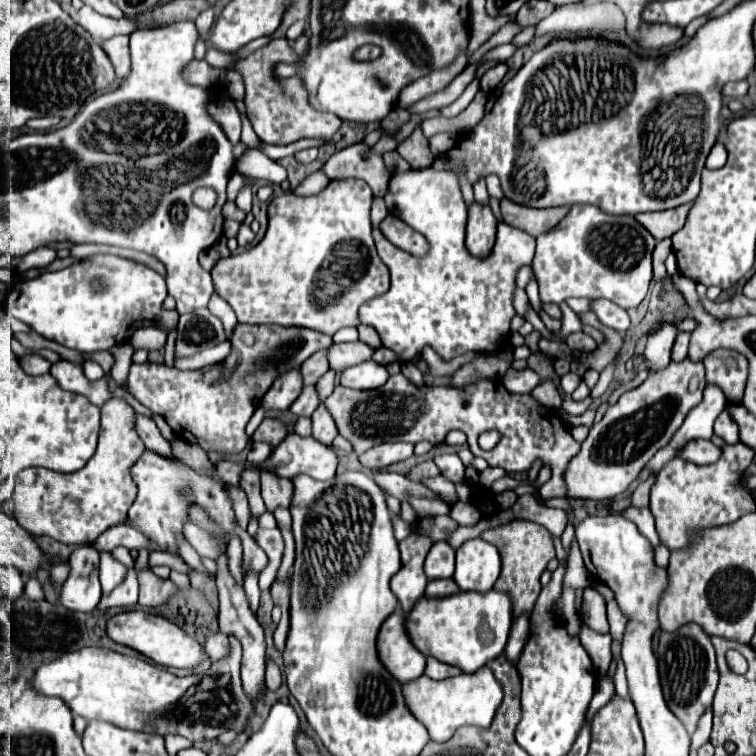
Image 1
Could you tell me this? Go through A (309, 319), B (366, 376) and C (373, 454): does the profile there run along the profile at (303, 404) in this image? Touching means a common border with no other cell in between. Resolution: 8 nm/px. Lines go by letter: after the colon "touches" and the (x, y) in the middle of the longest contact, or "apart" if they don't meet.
A: apart
B: apart
C: apart

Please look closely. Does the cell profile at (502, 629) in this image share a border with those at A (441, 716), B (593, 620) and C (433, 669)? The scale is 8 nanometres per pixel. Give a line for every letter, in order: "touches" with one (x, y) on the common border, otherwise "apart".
A: touches (474, 672)
B: apart
C: touches (444, 662)

